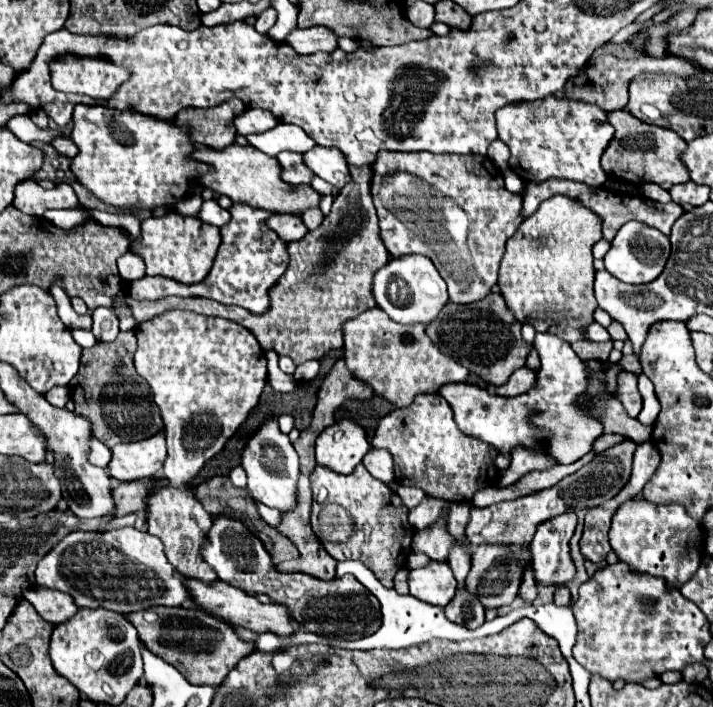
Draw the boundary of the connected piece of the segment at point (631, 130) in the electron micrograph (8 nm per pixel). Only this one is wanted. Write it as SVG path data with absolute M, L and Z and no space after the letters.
M624 109L608 113L608 119L616 127L616 133L602 155L602 169L606 171L606 175L632 183L636 187L640 187L642 183L656 183L666 191L672 185L690 181L688 171L680 161L680 153L686 149L686 141L680 135L674 135L674 131L666 131L664 127L646 125Z

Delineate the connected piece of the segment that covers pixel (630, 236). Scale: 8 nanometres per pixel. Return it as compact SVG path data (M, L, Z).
M630 221L622 225L618 235L612 239L612 247L604 257L604 265L606 265L606 271L614 275L618 281L642 285L642 283L654 281L662 273L668 257L670 257L670 241L666 235L662 235L660 231L654 231L652 227L646 227L646 223Z

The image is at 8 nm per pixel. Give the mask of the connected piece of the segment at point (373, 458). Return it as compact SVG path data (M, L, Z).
M372 449L372 451L368 451L368 455L364 457L364 467L370 471L370 475L380 479L382 483L386 483L386 485L394 483L392 455L386 449Z

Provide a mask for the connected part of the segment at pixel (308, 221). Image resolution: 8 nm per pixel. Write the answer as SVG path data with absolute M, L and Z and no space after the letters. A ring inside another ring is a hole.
M310 207L310 211L304 211L302 213L302 221L304 221L304 225L312 231L312 229L316 229L320 223L322 223L322 219L324 219L324 215L322 215L322 211L318 209L318 207Z

